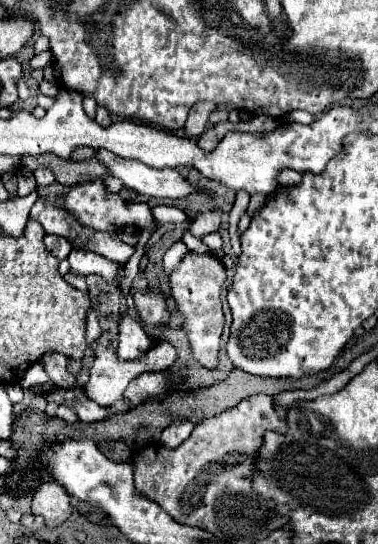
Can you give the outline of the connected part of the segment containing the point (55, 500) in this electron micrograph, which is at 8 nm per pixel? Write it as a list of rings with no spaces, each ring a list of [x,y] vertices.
[[[45,482],[33,496],[31,512],[35,516],[43,516],[47,528],[57,528],[63,522],[69,520],[73,508],[71,508],[71,496],[63,490],[57,482]]]

